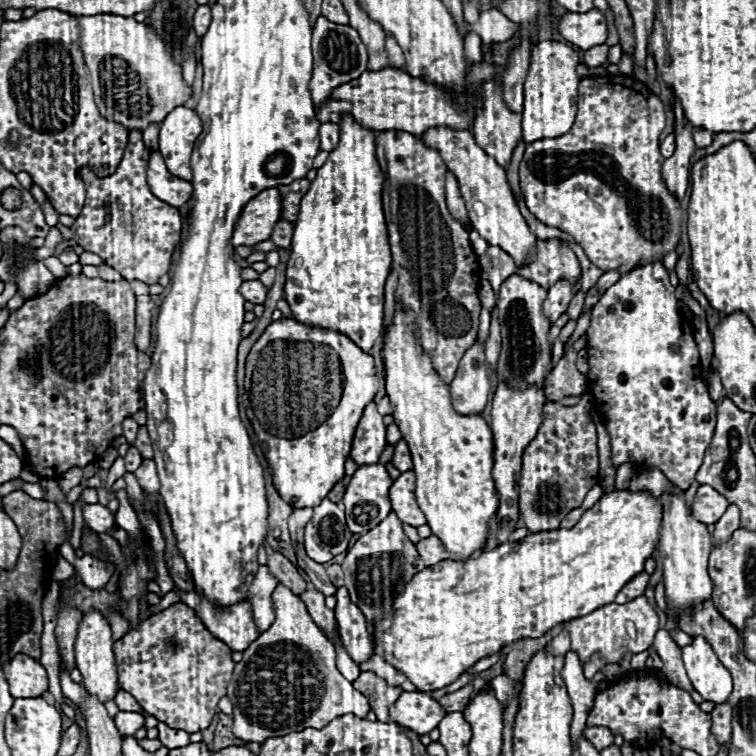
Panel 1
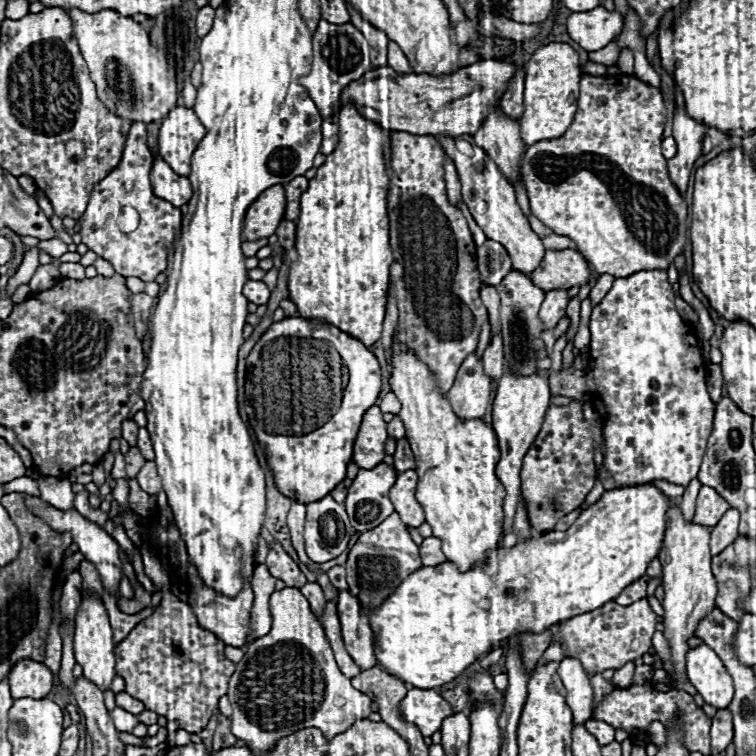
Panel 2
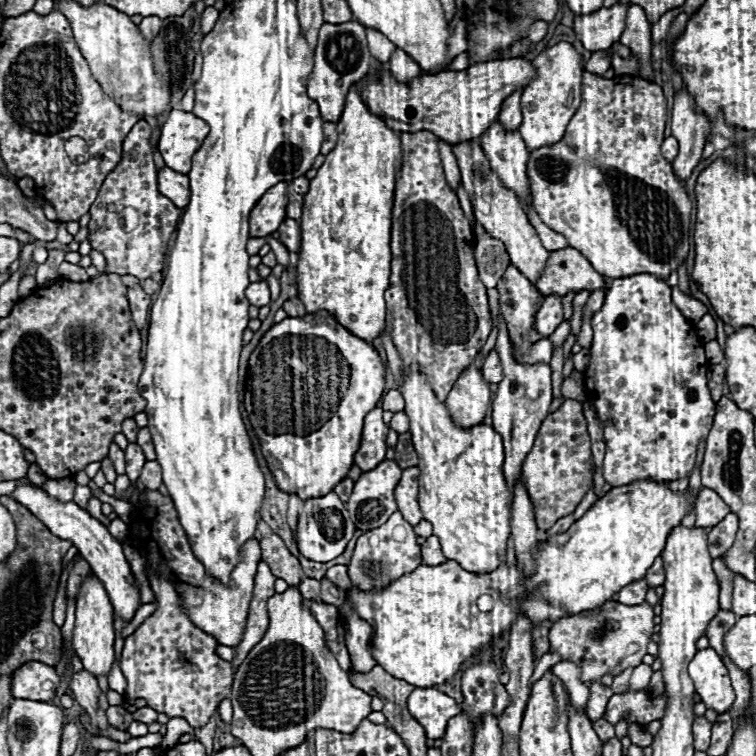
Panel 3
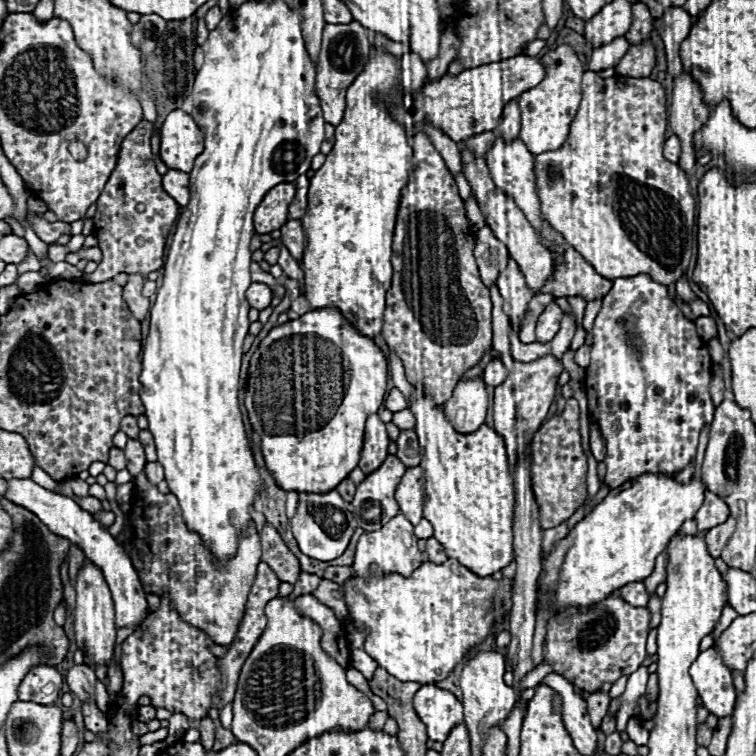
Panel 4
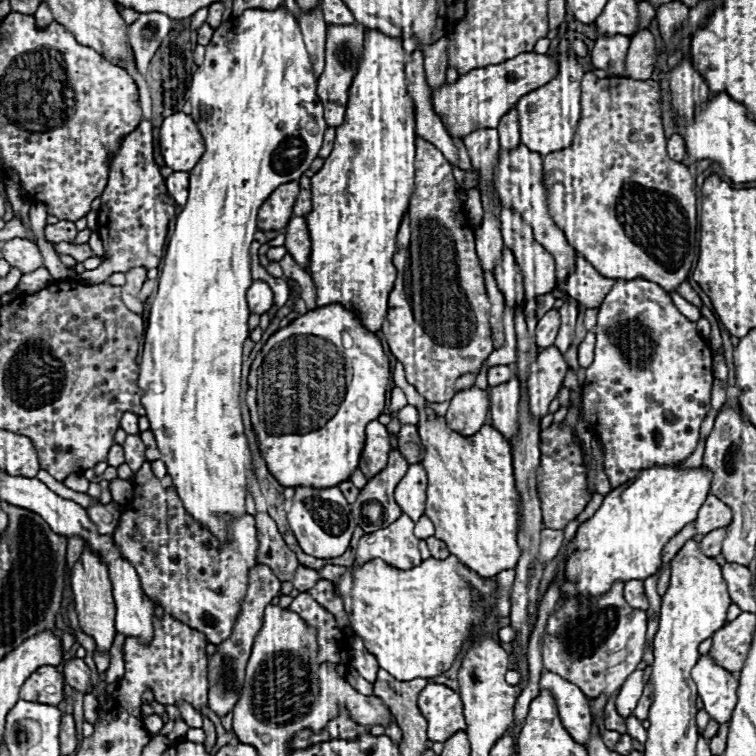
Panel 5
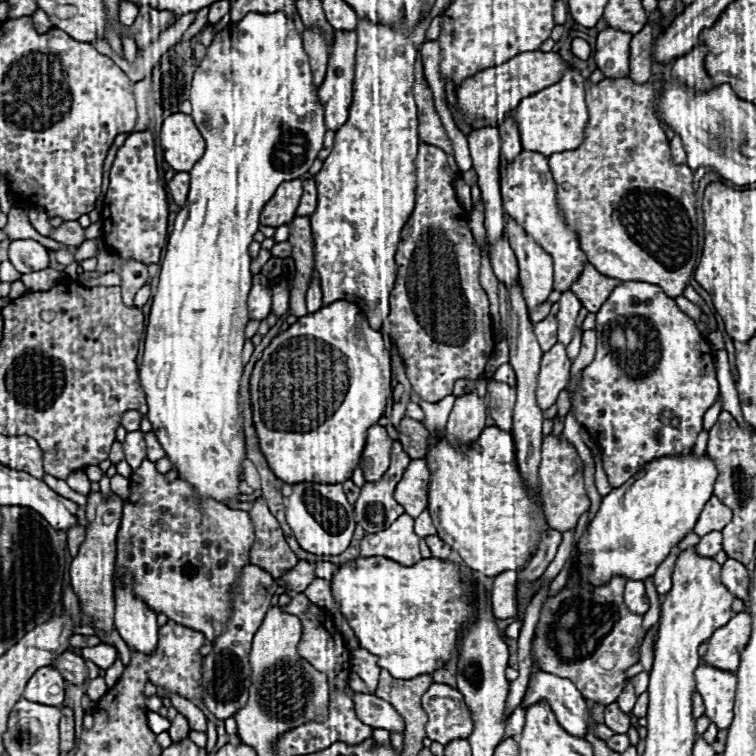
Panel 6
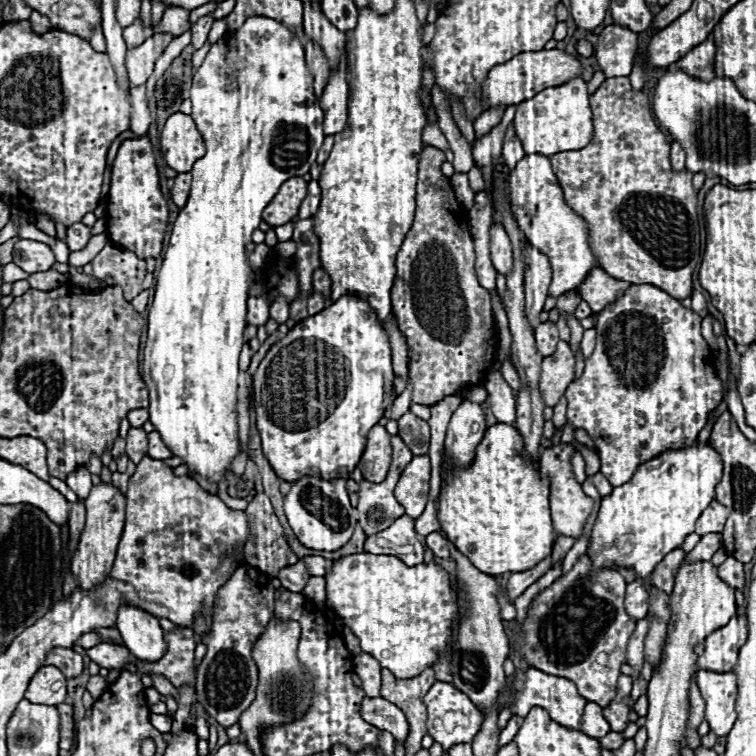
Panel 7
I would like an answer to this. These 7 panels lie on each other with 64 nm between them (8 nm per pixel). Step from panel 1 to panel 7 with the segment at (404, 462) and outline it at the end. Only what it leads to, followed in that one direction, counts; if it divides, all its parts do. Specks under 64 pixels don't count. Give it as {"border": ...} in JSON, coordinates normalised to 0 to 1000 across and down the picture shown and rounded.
{"border":[[[537,545],[526,556],[526,577],[537,585],[542,598],[548,603],[566,601],[566,585],[569,585],[569,569],[566,558],[550,553],[545,545]]]}

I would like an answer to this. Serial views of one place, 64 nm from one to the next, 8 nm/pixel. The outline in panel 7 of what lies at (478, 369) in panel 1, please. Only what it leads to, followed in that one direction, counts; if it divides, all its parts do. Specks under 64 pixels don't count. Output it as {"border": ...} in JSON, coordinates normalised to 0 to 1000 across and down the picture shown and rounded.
{"border":[[[611,529],[611,534],[601,542],[598,556],[590,571],[590,598],[601,606],[606,616],[619,616],[627,608],[627,593],[635,587],[643,571],[638,537],[622,529]]]}

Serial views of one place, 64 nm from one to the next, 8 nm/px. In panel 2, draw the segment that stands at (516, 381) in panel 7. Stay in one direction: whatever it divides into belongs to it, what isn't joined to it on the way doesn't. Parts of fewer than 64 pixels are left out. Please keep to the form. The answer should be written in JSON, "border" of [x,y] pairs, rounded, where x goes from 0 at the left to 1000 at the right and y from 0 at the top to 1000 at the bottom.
{"border":[[[661,442],[651,444],[651,452],[640,463],[638,479],[640,479],[640,489],[643,489],[643,495],[648,500],[661,500],[667,495],[667,489],[664,489],[664,484],[667,484],[667,474],[664,474],[664,444]]]}

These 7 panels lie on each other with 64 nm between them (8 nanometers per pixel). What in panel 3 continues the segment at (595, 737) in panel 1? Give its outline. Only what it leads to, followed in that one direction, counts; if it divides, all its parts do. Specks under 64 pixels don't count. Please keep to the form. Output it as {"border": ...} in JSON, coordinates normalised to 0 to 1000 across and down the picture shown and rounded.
{"border":[[[786,952],[783,966],[791,971],[791,976],[796,981],[804,981],[807,976],[812,976],[812,960],[807,955],[802,955],[802,952]]]}

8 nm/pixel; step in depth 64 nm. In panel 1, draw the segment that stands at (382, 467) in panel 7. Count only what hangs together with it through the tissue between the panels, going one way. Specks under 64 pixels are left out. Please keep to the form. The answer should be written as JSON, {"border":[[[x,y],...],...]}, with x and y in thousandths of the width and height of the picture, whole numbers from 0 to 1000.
{"border":[[[489,532],[481,540],[481,548],[471,566],[463,606],[474,616],[500,614],[508,593],[511,593],[511,563],[505,558],[505,548],[497,545],[497,534]]]}

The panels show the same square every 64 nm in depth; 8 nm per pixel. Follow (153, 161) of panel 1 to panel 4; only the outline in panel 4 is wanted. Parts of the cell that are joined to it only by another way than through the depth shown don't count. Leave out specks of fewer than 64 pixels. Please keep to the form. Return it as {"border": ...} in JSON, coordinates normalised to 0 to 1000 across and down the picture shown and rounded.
{"border":[[[222,225],[214,233],[214,249],[217,254],[230,262],[235,267],[235,272],[246,272],[251,265],[251,254],[249,254],[249,230],[246,228],[235,228],[235,225]]]}

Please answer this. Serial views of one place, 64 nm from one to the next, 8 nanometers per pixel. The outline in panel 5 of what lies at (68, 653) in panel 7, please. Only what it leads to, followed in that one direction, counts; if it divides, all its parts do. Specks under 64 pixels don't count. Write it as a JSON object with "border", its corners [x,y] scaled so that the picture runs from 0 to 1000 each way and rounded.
{"border":[[[93,870],[85,881],[87,905],[93,905],[106,918],[119,915],[119,892],[122,892],[119,884],[111,878],[111,873],[103,873],[103,870]]]}

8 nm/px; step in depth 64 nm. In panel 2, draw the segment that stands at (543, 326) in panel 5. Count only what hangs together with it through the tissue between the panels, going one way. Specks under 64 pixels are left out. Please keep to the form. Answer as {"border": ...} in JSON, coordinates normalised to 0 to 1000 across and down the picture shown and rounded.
{"border":[[[738,381],[722,386],[722,394],[714,407],[714,423],[720,434],[733,434],[743,418],[749,418],[749,405],[751,405],[751,384]]]}

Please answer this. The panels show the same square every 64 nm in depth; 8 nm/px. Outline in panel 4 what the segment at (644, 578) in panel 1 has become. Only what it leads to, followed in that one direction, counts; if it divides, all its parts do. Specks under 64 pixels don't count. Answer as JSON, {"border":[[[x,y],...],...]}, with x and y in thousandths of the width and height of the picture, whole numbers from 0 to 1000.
{"border":[[[833,770],[820,778],[820,791],[831,796],[833,802],[854,802],[857,799],[857,783],[852,778],[852,770]]]}

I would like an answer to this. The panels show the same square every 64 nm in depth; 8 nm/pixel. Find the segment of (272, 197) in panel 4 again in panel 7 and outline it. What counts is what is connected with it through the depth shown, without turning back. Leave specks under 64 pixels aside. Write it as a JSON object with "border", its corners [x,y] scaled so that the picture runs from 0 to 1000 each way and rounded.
{"border":[[[384,235],[378,243],[370,246],[368,257],[347,280],[347,291],[357,299],[373,299],[386,294],[394,286],[394,275],[405,259],[405,238],[402,235]]]}

